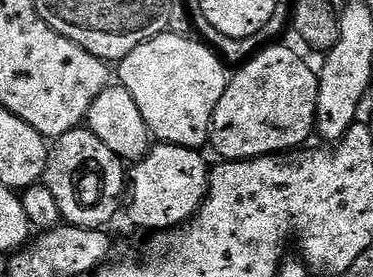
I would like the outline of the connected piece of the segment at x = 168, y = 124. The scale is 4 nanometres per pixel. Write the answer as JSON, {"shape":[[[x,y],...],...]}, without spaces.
{"shape":[[[168,30],[149,42],[141,42],[137,50],[118,61],[117,80],[133,94],[133,102],[137,102],[137,110],[141,110],[141,118],[145,118],[145,126],[156,141],[199,150],[208,143],[213,110],[225,94],[229,72],[198,39],[174,36],[173,32]]]}

